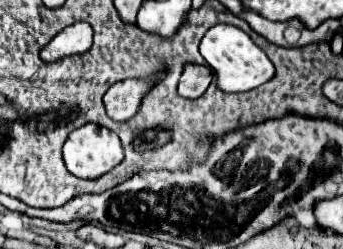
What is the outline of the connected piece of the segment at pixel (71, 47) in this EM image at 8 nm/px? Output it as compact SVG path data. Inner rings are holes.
M77 22L66 27L51 43L43 47L43 59L55 61L65 55L77 55L90 49L93 43L93 30L87 22Z

